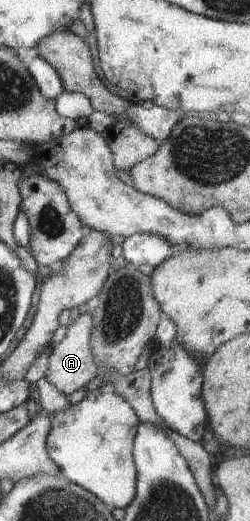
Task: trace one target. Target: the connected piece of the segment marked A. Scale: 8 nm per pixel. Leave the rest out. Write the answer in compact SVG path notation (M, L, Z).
M82 311L80 318L68 326L69 330L66 337L56 345L49 357L45 378L62 395L66 396L77 390L84 389L99 377L100 369L97 367L90 344L94 326L92 316Z

